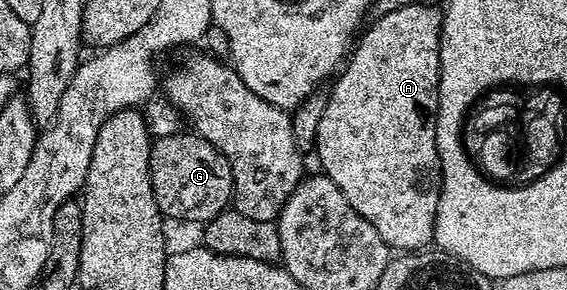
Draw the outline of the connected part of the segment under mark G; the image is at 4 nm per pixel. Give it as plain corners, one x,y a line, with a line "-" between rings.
180,131
168,137
154,138
150,170
155,202
164,218
208,223
232,204
235,184
225,155
194,131

